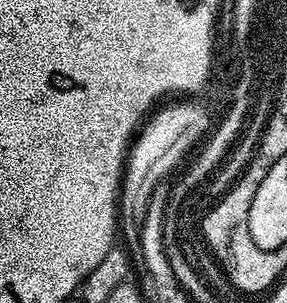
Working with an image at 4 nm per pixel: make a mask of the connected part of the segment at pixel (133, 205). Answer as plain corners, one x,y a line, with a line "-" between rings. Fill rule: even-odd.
177,100
175,106
158,122
150,122
148,127
148,143
140,147
138,170
125,172
122,177
120,194
124,197
124,222
121,231
123,235
139,237
146,218
147,206
151,194
161,181
167,181
168,176
184,160
184,155
199,142
200,136
208,132
208,112
203,103
194,100

